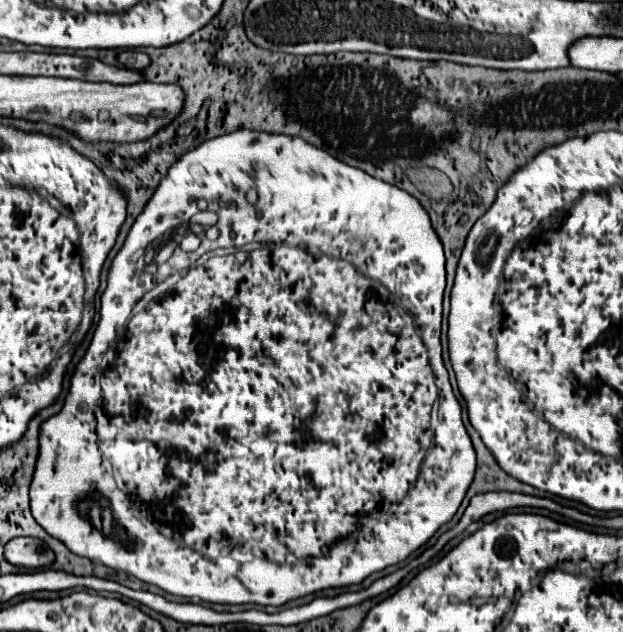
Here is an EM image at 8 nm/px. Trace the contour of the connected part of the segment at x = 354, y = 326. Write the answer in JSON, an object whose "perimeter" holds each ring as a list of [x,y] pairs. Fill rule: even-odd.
{"perimeter":[[[238,129],[200,143],[168,169],[168,175],[164,181],[160,181],[152,201],[148,201],[144,213],[140,213],[140,217],[134,221],[122,249],[112,259],[108,285],[100,297],[100,321],[96,323],[84,357],[72,373],[70,391],[64,399],[62,411],[40,425],[40,449],[30,485],[30,507],[34,519],[54,539],[62,541],[80,557],[126,571],[144,583],[164,589],[170,595],[188,599],[194,597],[220,605],[256,603],[280,607],[292,599],[322,589],[358,585],[368,575],[402,563],[456,515],[476,471],[476,453],[464,429],[460,403],[456,401],[451,387],[440,345],[445,265],[444,251],[430,225],[430,217],[410,193],[372,177],[362,169],[344,165],[344,161],[310,145],[302,137]],[[248,189],[258,193],[256,203],[246,201],[244,195]],[[202,197],[208,201],[236,203],[236,207],[224,209],[224,215],[218,217],[216,227],[220,229],[220,237],[216,239],[216,247],[242,247],[252,241],[262,245],[260,249],[252,251],[210,257],[202,265],[190,267],[188,273],[180,275],[178,281],[168,279],[162,283],[160,291],[160,287],[156,289],[152,275],[143,272],[145,263],[133,263],[130,258],[134,253],[144,251],[152,239],[158,239],[180,223],[190,221],[190,217],[198,213],[196,201]],[[153,288],[154,295],[146,309],[132,313],[134,305],[144,297],[144,293],[152,293]],[[320,289],[328,293],[328,301],[324,301],[326,297],[320,293]],[[316,297],[322,301],[316,303]],[[436,399],[438,411],[432,427],[432,409]]]}

